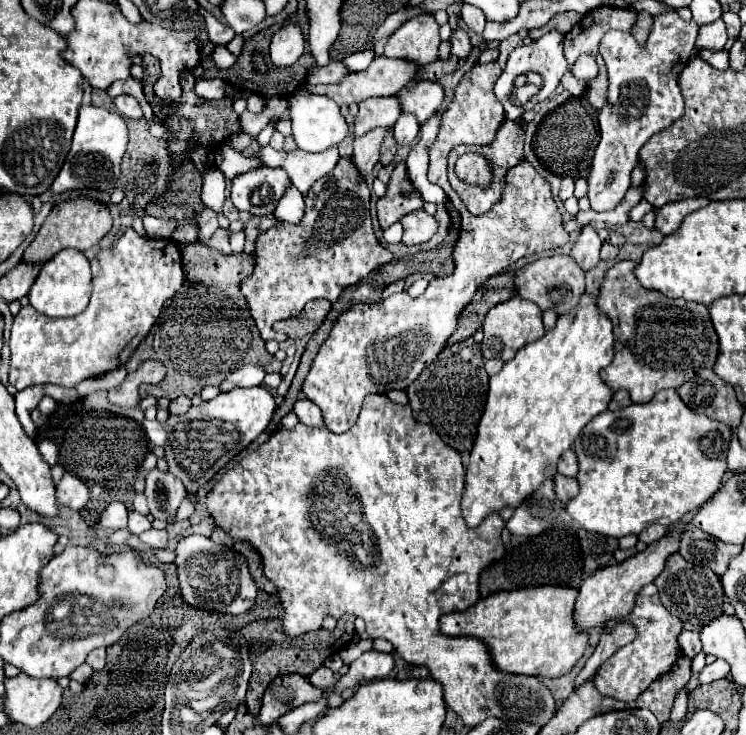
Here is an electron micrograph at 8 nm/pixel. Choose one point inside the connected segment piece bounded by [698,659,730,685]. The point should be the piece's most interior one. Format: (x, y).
(717, 669)

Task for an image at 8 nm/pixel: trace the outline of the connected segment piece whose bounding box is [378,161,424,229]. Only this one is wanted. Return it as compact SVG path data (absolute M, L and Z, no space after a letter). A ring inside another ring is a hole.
M398 163L392 171L388 191L378 201L378 221L380 227L386 229L392 223L400 221L406 213L422 209L424 203L418 197L418 191L410 185L410 179L406 179L406 163Z

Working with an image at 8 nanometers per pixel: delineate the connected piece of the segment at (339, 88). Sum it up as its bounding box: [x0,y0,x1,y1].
[306,55,420,105]

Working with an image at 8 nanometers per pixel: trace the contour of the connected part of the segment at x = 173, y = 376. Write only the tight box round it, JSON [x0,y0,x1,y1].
[124,243,280,397]

